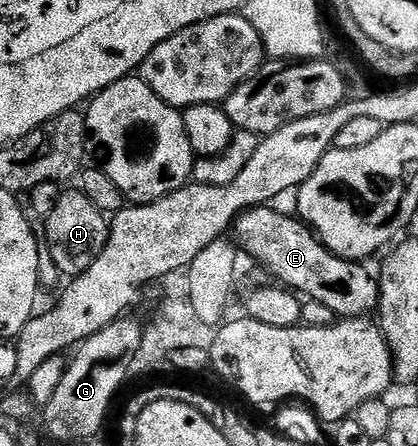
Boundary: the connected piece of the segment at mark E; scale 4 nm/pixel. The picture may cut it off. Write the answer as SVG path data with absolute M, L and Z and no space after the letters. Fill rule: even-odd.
M266 204L239 215L231 227L236 245L242 251L245 249L259 265L266 266L282 287L325 304L338 319L368 319L376 315L381 304L381 283L375 280L374 275L373 278L369 275L365 267L368 265L337 257L300 217L292 213L280 214L273 209L277 208Z

